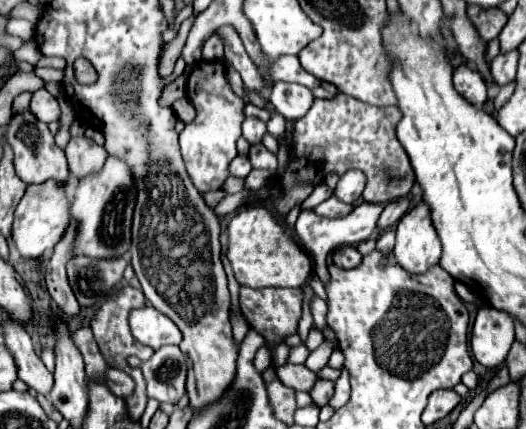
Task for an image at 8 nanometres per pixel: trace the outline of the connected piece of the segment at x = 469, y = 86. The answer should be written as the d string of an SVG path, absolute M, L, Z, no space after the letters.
M460 64L454 70L454 88L476 108L482 108L486 102L486 82L478 70L472 70L466 64Z

